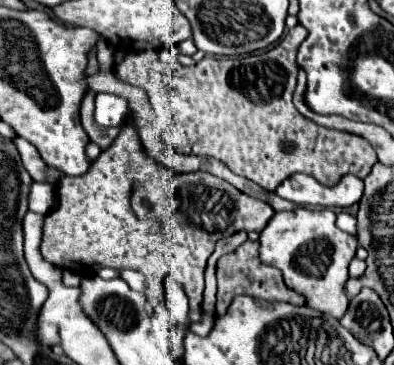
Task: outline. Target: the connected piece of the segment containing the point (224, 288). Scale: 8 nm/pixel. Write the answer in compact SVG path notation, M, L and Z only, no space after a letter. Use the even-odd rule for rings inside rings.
M245 241L233 253L223 255L217 263L217 283L219 283L219 291L217 291L215 311L217 311L219 317L227 313L227 307L231 305L233 297L237 297L237 295L247 294L255 297L255 299L285 301L285 303L293 303L293 305L303 305L305 303L303 295L297 295L295 291L289 291L289 287L285 287L281 271L261 263L261 259L259 259L259 241Z

